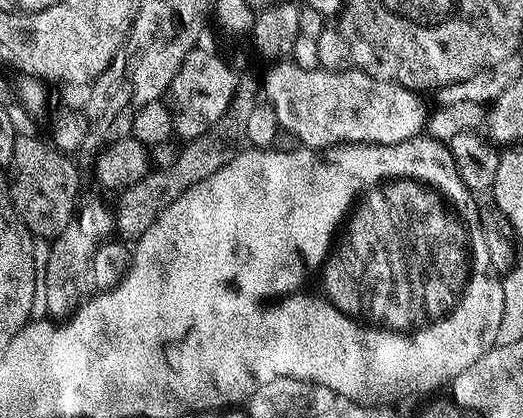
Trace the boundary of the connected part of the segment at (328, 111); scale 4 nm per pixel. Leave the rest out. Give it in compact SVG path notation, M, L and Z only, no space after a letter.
M276 63L271 66L272 69L268 73L268 78L262 81L262 93L264 93L268 98L266 98L267 104L271 106L274 111L274 115L277 116L277 123L279 128L286 133L292 133L296 136L297 142L305 149L315 149L317 151L323 151L326 149L333 148L337 145L342 145L345 143L361 143L364 145L393 145L394 143L402 143L403 141L408 141L412 137L421 136L422 130L426 125L426 109L424 113L424 105L419 101L417 94L411 89L402 87L396 84L394 81L379 81L374 79L370 75L366 75L361 69L355 67L350 69L345 69L342 73L331 73L325 69L319 67L315 69L301 69L297 65L291 63Z

